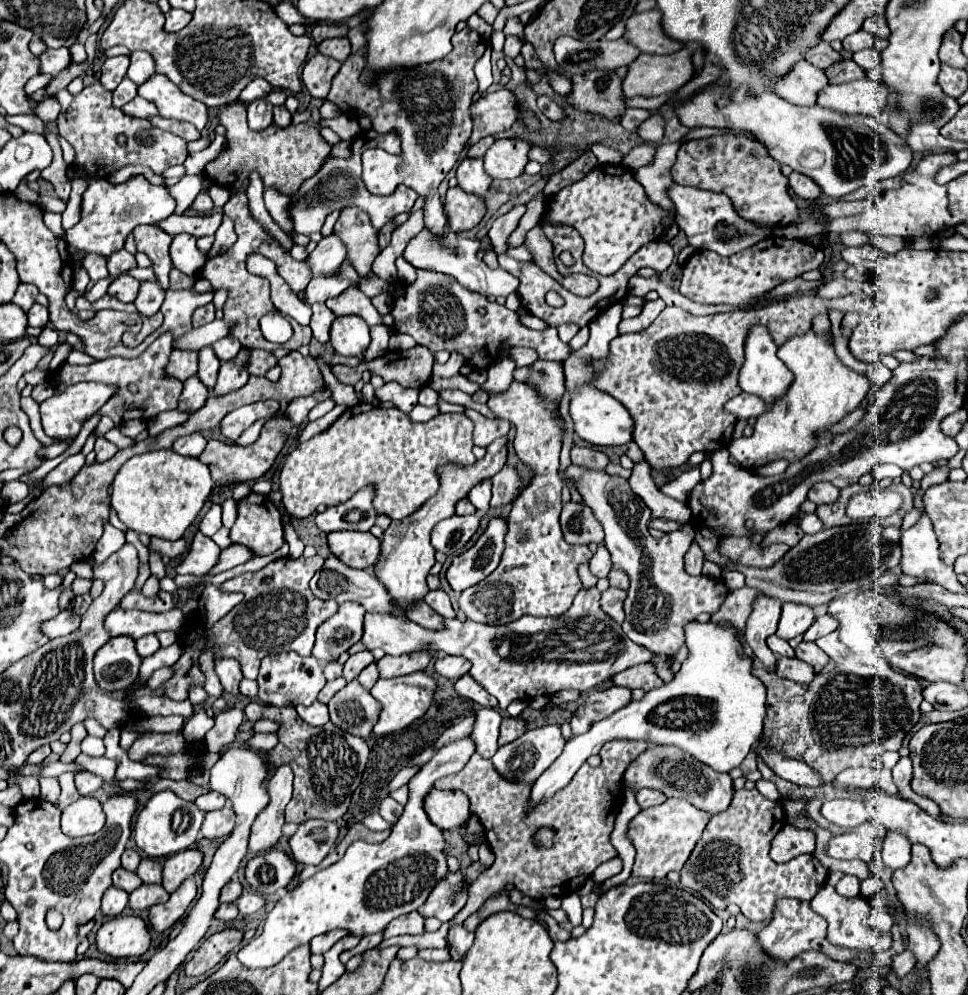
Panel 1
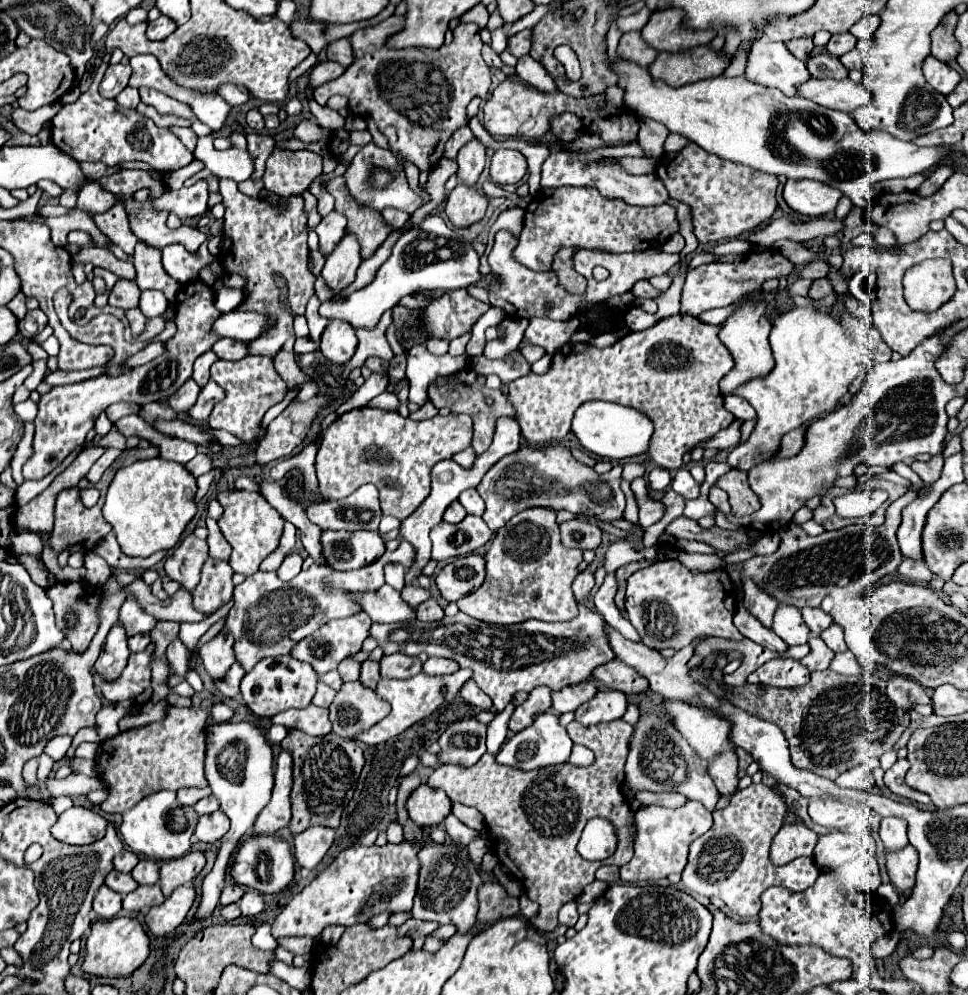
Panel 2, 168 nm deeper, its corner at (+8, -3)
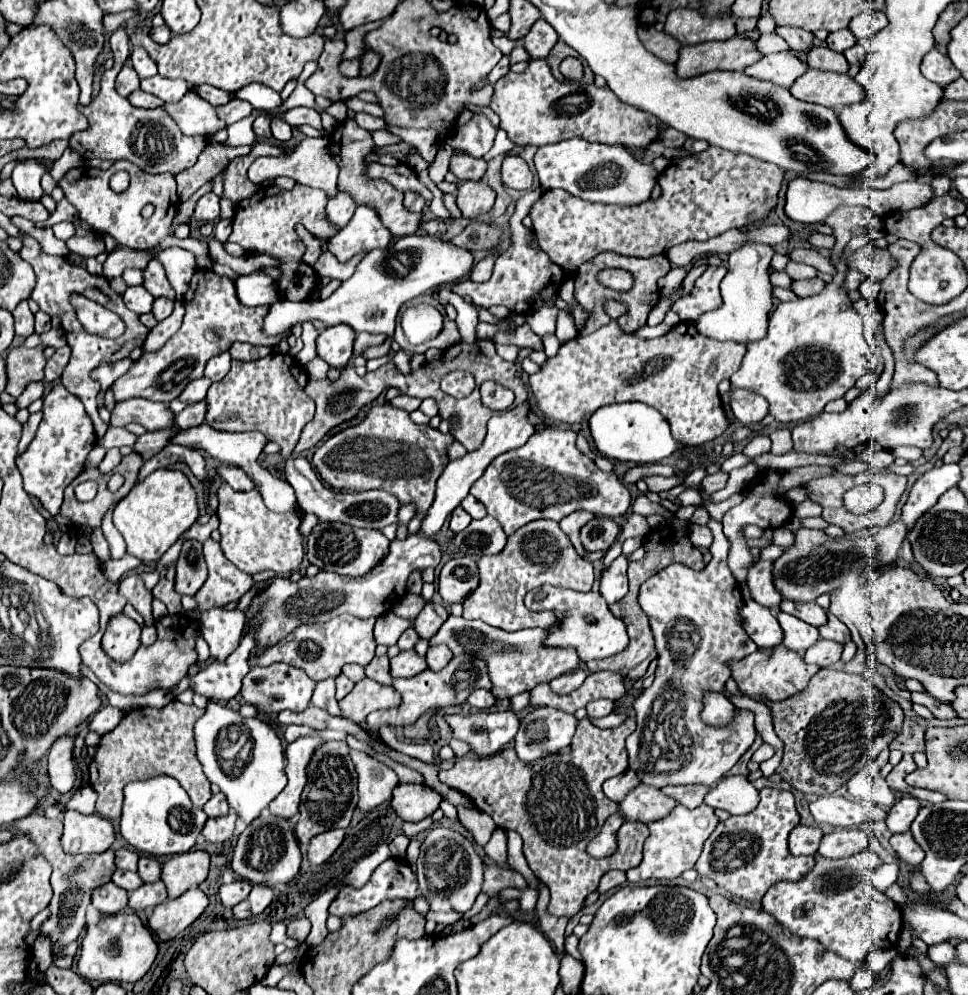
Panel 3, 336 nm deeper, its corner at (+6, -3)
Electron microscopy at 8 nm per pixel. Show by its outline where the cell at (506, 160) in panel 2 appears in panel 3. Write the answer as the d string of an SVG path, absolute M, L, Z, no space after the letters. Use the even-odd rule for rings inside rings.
M507 155L501 167L501 181L505 183L505 187L525 191L533 185L533 173L519 155Z

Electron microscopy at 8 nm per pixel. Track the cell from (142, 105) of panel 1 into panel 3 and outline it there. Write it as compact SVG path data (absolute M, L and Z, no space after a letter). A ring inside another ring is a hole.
M185 93L181 101L169 103L167 113L175 117L177 125L187 135L213 135L227 127L227 123L217 117L217 111L207 105L207 101L199 101L195 93Z

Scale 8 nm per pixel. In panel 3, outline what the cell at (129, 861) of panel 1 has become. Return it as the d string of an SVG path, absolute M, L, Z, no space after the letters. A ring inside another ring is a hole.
M117 849L115 851L115 863L119 869L123 871L137 871L137 861L139 861L139 853L131 851L131 849Z

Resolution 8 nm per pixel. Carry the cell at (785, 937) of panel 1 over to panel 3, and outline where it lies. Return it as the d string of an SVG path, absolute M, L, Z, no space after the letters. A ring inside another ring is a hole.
M871 849L843 859L827 859L815 853L813 869L799 881L773 885L763 897L763 909L795 935L817 939L843 959L863 963L873 949L897 947L903 927L901 907L895 907L895 903L885 893L879 893L867 879L881 863L879 855Z

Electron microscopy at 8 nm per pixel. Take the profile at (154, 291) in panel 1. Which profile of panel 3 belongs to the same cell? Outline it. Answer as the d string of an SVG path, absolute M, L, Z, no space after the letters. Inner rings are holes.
M163 297L155 299L155 303L153 303L153 315L155 315L157 321L167 319L171 313L173 313L173 301L171 299L163 299Z

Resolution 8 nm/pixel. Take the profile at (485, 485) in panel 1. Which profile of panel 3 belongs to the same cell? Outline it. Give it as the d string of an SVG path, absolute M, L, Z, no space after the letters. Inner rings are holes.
M467 495L467 497L463 499L461 507L463 507L463 509L465 509L473 519L483 519L483 517L487 515L485 505L483 505L483 503L479 503L479 501L475 501L475 497L471 497L471 495Z

